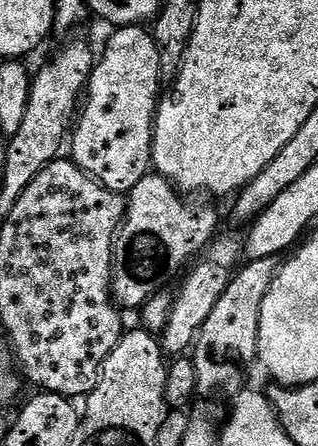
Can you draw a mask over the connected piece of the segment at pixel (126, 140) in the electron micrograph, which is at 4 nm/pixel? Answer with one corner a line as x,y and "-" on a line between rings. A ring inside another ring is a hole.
145,26
119,27
113,33
115,35
106,43
106,52
103,55
101,53
90,75
88,94
85,96
84,106
77,116
76,126
68,143
68,155
77,167
90,172
108,189
128,193
133,187
140,185
140,181
144,181
144,177
152,171
154,118
158,116
158,82
162,79
164,60
162,52
158,50
157,41

